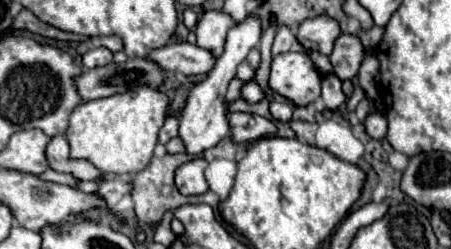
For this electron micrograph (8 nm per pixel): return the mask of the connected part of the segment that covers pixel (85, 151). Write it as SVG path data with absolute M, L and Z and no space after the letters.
M135 88L135 92L125 92L123 96L115 94L79 104L69 118L69 128L65 132L65 138L71 146L69 158L89 160L103 174L141 172L153 156L157 132L167 116L167 106L167 96L153 88Z

